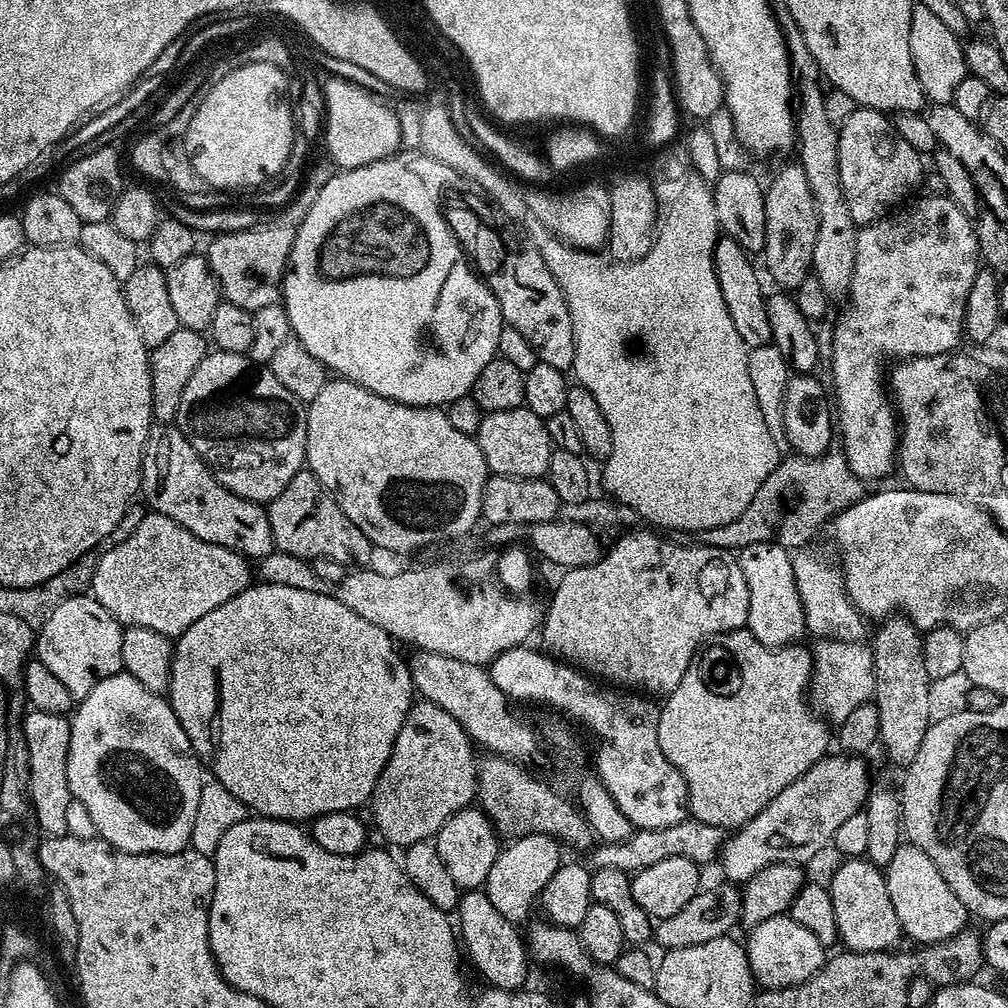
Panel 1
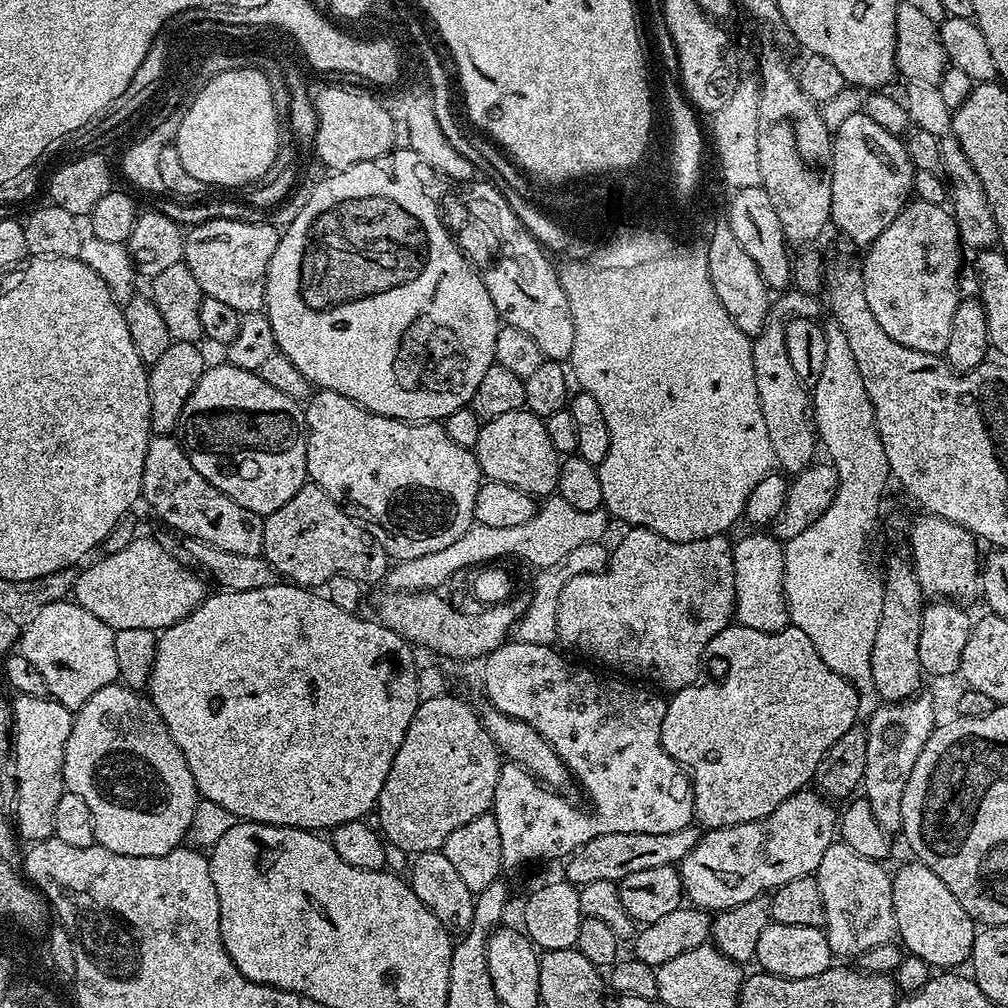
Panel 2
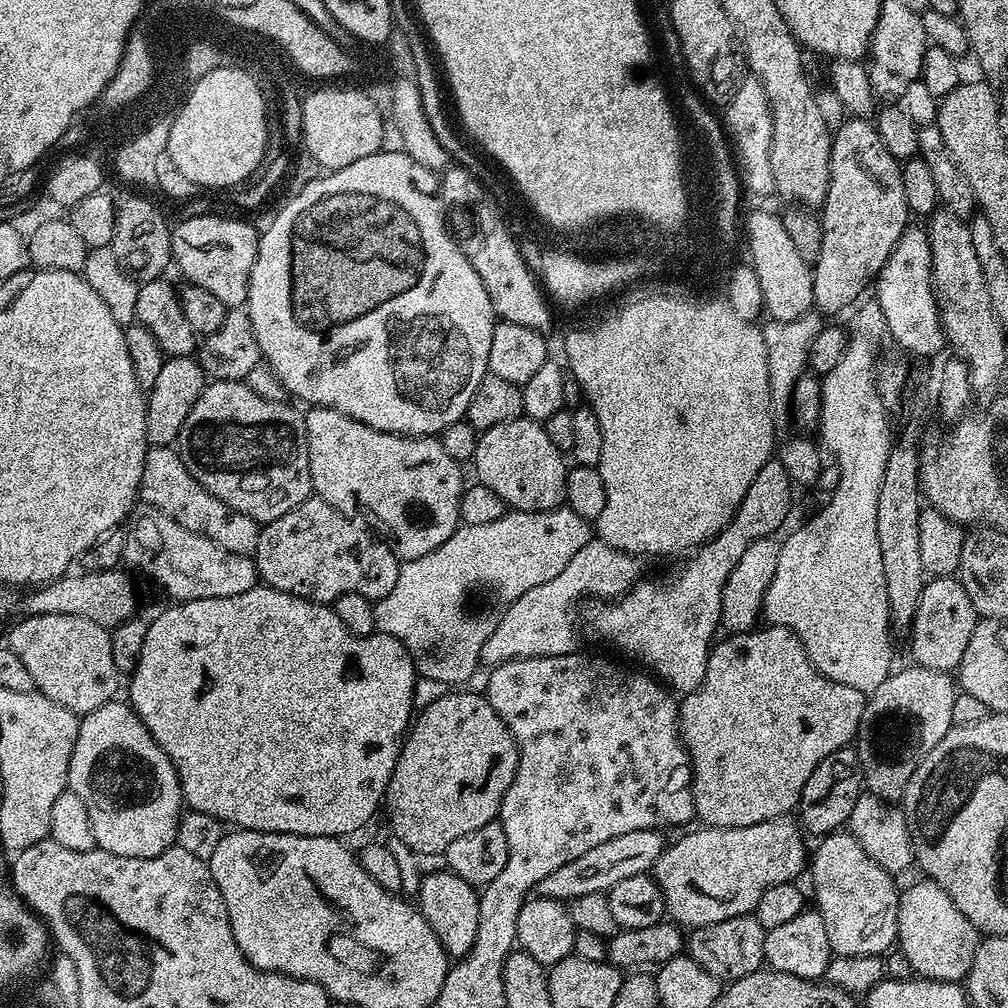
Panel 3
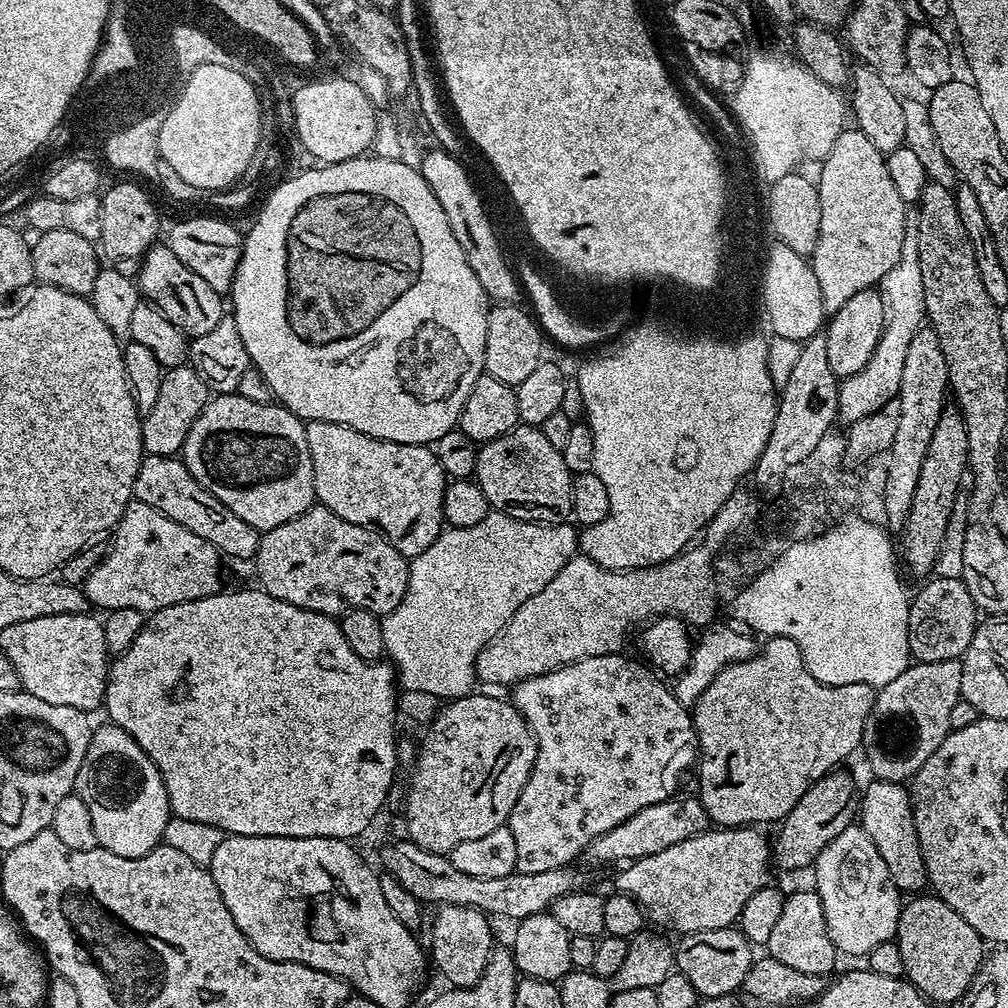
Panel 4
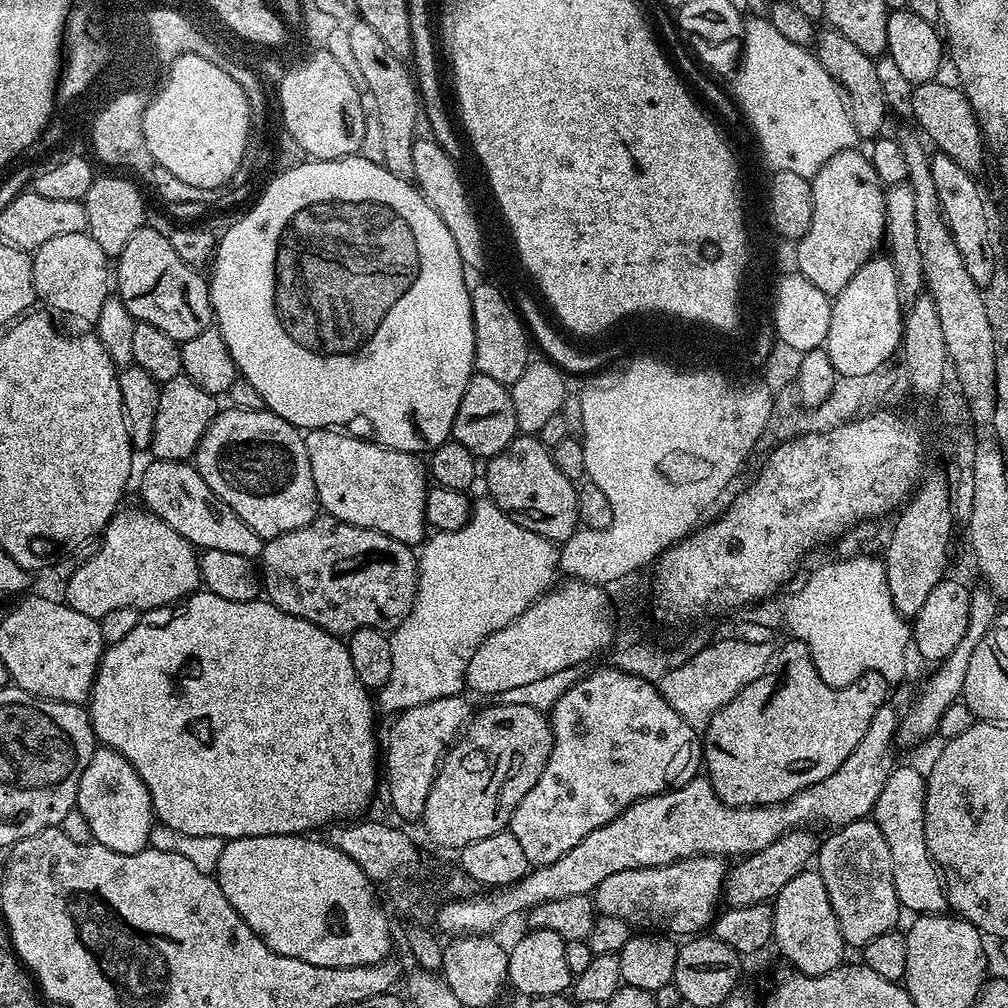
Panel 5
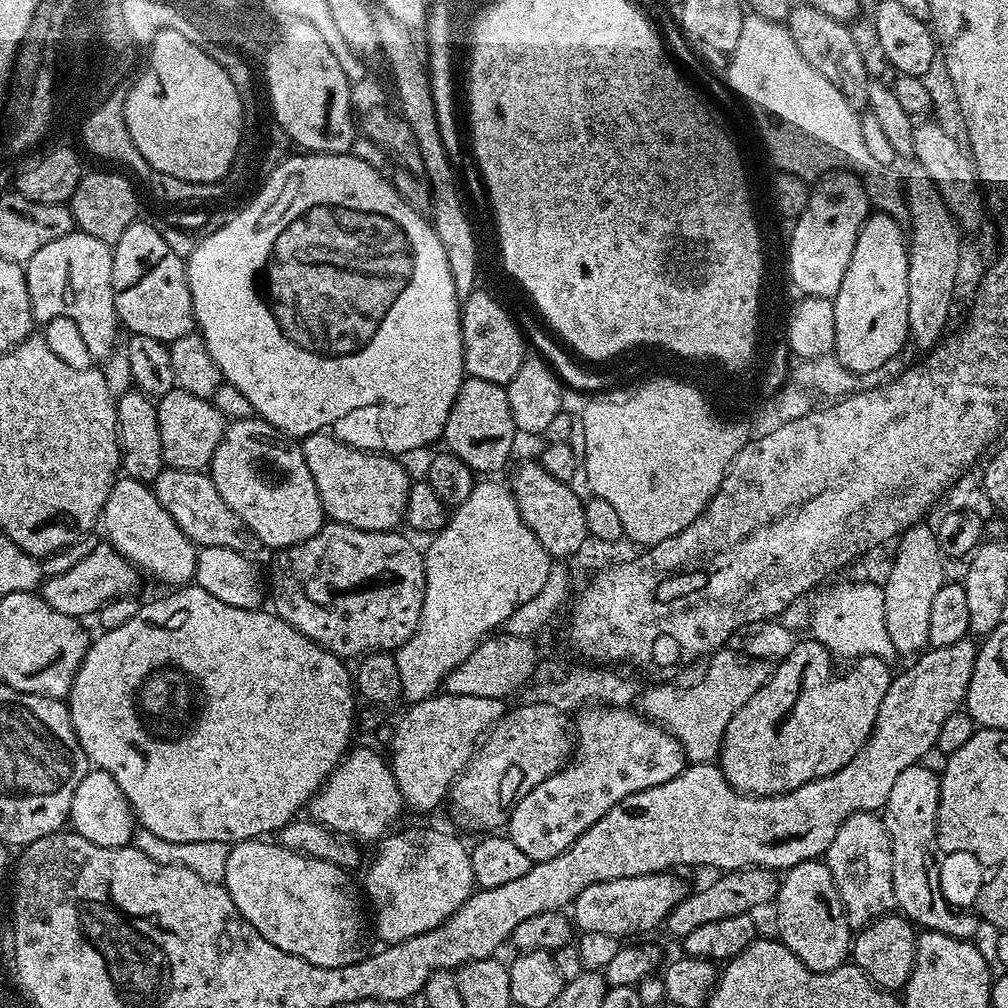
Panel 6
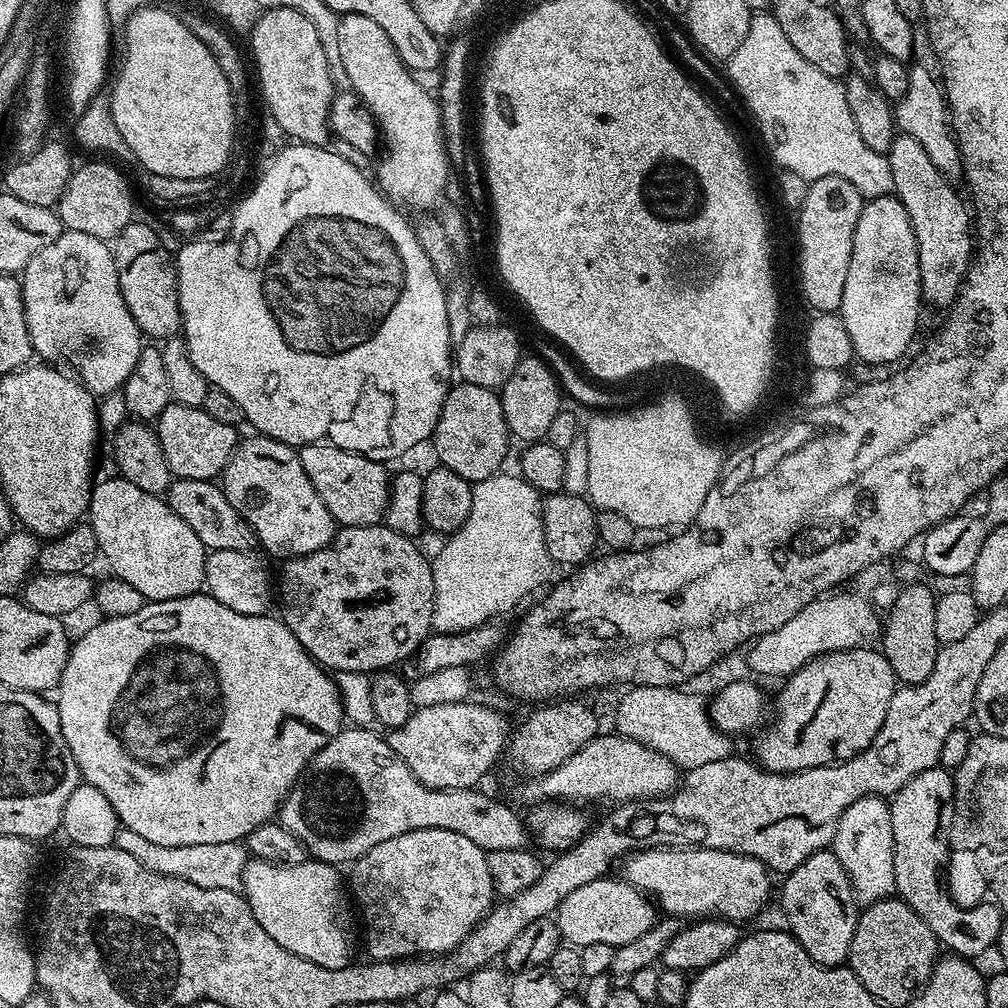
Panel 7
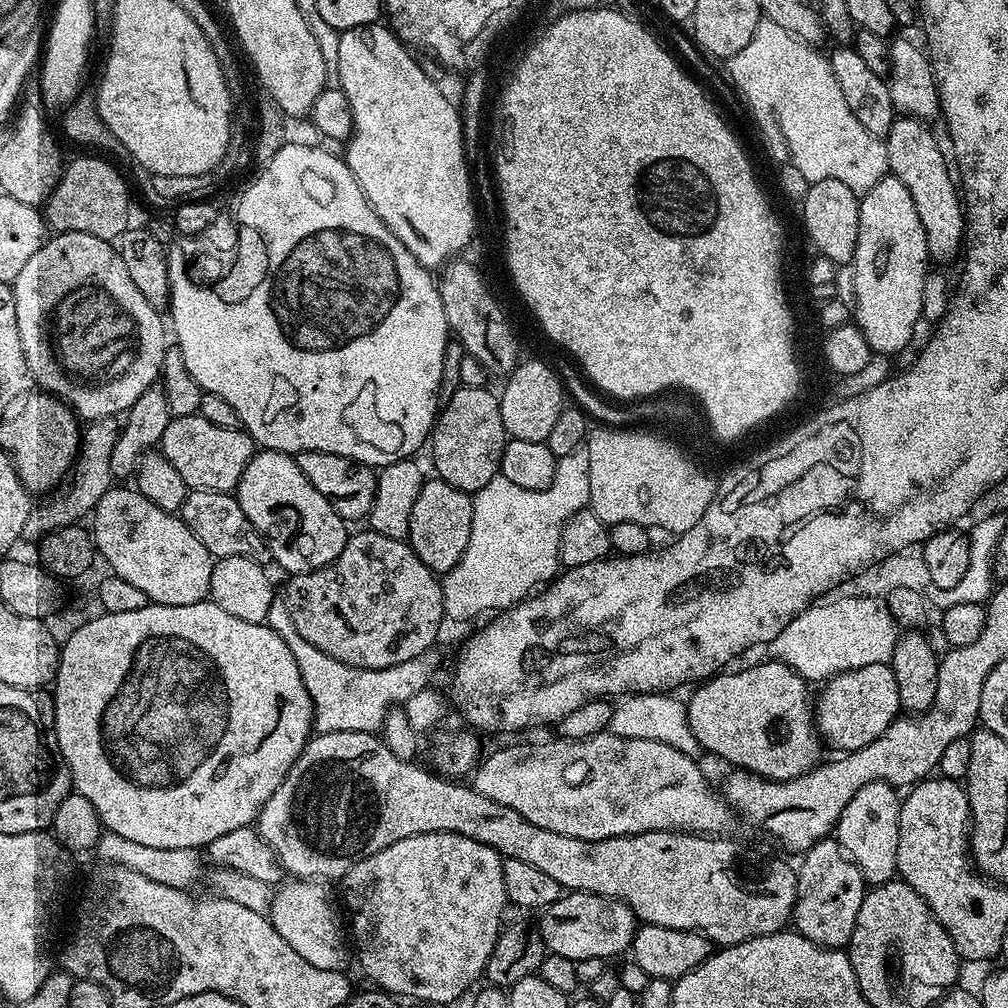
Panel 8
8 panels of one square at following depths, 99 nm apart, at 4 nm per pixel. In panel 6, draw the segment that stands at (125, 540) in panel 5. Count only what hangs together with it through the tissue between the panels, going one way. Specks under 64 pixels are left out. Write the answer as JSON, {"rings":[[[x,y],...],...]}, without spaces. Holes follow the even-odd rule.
{"rings":[[[98,542],[73,569],[63,574],[47,577],[40,588],[40,595],[60,614],[81,619],[88,613],[99,612],[110,600],[133,595],[137,590],[139,573],[135,566],[117,553],[108,542]]]}

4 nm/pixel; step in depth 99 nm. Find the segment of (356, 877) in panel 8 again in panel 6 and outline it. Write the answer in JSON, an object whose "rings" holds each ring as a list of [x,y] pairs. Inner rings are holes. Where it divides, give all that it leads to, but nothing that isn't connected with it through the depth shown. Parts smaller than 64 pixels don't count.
{"rings":[[[408,828],[405,832],[393,831],[379,841],[380,849],[368,864],[368,873],[362,880],[362,892],[370,905],[370,912],[376,915],[374,932],[384,939],[385,945],[400,944],[406,938],[426,934],[453,916],[472,897],[477,887],[469,845],[440,828]]]}

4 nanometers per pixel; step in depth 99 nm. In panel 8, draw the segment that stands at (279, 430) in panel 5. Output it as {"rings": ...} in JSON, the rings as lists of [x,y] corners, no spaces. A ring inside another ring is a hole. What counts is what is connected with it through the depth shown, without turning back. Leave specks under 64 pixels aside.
{"rings":[[[257,451],[246,466],[234,495],[242,506],[242,514],[250,518],[250,522],[263,536],[267,555],[272,555],[285,568],[285,573],[313,572],[334,562],[334,558],[342,554],[350,535],[349,525],[337,514],[334,506],[330,506],[330,502],[326,502],[326,498],[322,498],[322,494],[318,494],[314,486],[310,486],[310,478],[302,474],[295,455],[286,452]]]}

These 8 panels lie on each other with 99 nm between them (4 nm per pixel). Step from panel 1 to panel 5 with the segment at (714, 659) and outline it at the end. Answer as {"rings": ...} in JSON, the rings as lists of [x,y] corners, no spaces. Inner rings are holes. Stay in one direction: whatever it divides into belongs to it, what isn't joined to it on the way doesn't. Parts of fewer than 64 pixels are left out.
{"rings":[[[792,638],[789,641],[789,644],[783,645],[781,643],[779,645],[776,656],[772,659],[772,665],[762,678],[754,678],[754,682],[747,684],[733,700],[726,702],[726,706],[719,708],[708,719],[706,725],[708,733],[703,733],[702,736],[702,764],[706,769],[706,778],[714,786],[718,798],[735,808],[759,808],[769,804],[783,804],[794,794],[822,782],[822,778],[826,778],[830,774],[834,774],[834,770],[838,770],[838,766],[842,766],[842,762],[846,762],[846,758],[850,758],[850,750],[854,750],[854,746],[858,746],[858,742],[862,742],[862,734],[866,734],[866,730],[870,730],[870,722],[874,718],[874,714],[879,708],[885,707],[887,700],[884,699],[887,698],[888,692],[890,692],[890,686],[886,682],[886,678],[882,678],[882,674],[877,672],[862,674],[853,684],[845,688],[826,686],[826,682],[822,682],[822,678],[810,658],[810,650],[800,640]]]}

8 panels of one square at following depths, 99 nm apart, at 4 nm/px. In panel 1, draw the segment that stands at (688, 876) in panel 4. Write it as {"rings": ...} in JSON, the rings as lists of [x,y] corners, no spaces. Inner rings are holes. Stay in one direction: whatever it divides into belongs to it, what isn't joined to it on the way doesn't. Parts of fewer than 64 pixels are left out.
{"rings":[[[829,754],[810,766],[802,778],[790,782],[750,823],[725,839],[718,864],[724,867],[729,881],[748,880],[771,864],[807,865],[807,860],[832,844],[838,826],[863,809],[870,787],[868,768],[859,755],[839,755]]]}

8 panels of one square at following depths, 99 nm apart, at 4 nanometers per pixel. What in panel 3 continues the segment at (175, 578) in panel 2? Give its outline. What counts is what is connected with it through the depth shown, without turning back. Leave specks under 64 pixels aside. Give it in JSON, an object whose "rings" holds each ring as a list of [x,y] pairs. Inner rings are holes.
{"rings":[[[111,568],[101,572],[77,571],[76,576],[72,575],[65,574],[59,580],[50,580],[47,584],[25,591],[28,593],[20,600],[21,613],[24,616],[74,614],[74,618],[86,618],[109,630],[137,615],[136,592],[132,589],[131,578],[124,570]]]}

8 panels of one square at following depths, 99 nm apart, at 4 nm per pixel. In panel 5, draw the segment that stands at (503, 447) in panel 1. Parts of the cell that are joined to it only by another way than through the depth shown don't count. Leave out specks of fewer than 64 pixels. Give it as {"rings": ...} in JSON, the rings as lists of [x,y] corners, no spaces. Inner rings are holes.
{"rings":[[[532,434],[517,435],[496,456],[487,461],[488,469],[483,469],[482,484],[488,487],[487,495],[505,512],[505,514],[518,526],[526,526],[526,530],[534,530],[542,538],[553,542],[568,540],[578,531],[578,517],[576,515],[576,489],[577,485],[558,466],[554,466],[551,451],[543,442]]]}

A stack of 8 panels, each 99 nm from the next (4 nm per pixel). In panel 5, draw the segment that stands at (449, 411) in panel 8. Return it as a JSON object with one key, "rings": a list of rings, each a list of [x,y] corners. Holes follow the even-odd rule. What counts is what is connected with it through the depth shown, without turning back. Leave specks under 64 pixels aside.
{"rings":[[[473,374],[462,394],[462,402],[458,402],[458,414],[454,414],[451,439],[466,446],[466,450],[478,458],[491,458],[511,440],[515,440],[517,435],[514,402],[509,385],[494,382],[494,378]]]}

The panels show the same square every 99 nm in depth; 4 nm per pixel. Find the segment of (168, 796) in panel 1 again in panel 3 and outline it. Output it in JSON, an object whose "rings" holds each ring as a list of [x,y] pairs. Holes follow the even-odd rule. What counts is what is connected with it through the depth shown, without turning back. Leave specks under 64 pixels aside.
{"rings":[[[113,698],[108,703],[98,706],[98,710],[83,713],[80,721],[80,729],[78,730],[78,738],[74,742],[74,754],[70,758],[68,788],[74,794],[78,795],[79,798],[82,798],[86,804],[90,816],[90,826],[93,827],[97,848],[103,848],[105,852],[118,854],[126,858],[154,858],[168,848],[173,847],[176,843],[176,831],[180,825],[182,809],[185,807],[184,796],[180,793],[180,779],[176,773],[176,768],[172,764],[172,759],[164,753],[162,746],[158,746],[158,742],[154,742],[150,730],[146,730],[146,726],[140,721],[140,715],[133,710],[131,704],[127,702],[121,702],[119,704],[118,701],[119,699]]]}

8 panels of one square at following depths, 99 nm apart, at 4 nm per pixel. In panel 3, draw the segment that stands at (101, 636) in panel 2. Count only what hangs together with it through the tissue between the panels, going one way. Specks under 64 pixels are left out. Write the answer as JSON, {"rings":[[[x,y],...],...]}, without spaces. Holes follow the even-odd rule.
{"rings":[[[42,614],[41,616],[24,616],[21,624],[16,624],[8,632],[7,647],[22,658],[30,678],[36,683],[35,691],[40,692],[50,702],[66,706],[66,710],[83,714],[98,710],[98,706],[108,703],[117,695],[116,687],[122,684],[122,673],[114,666],[114,654],[110,654],[109,629],[89,622],[86,618],[74,618],[74,614]]]}

